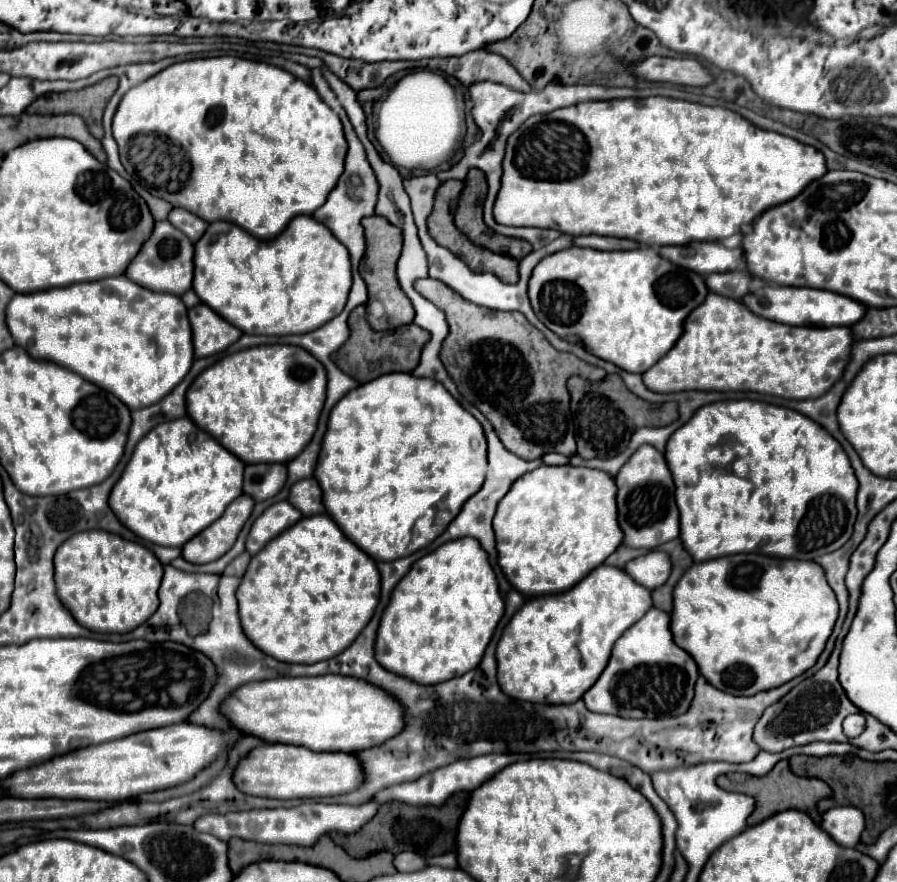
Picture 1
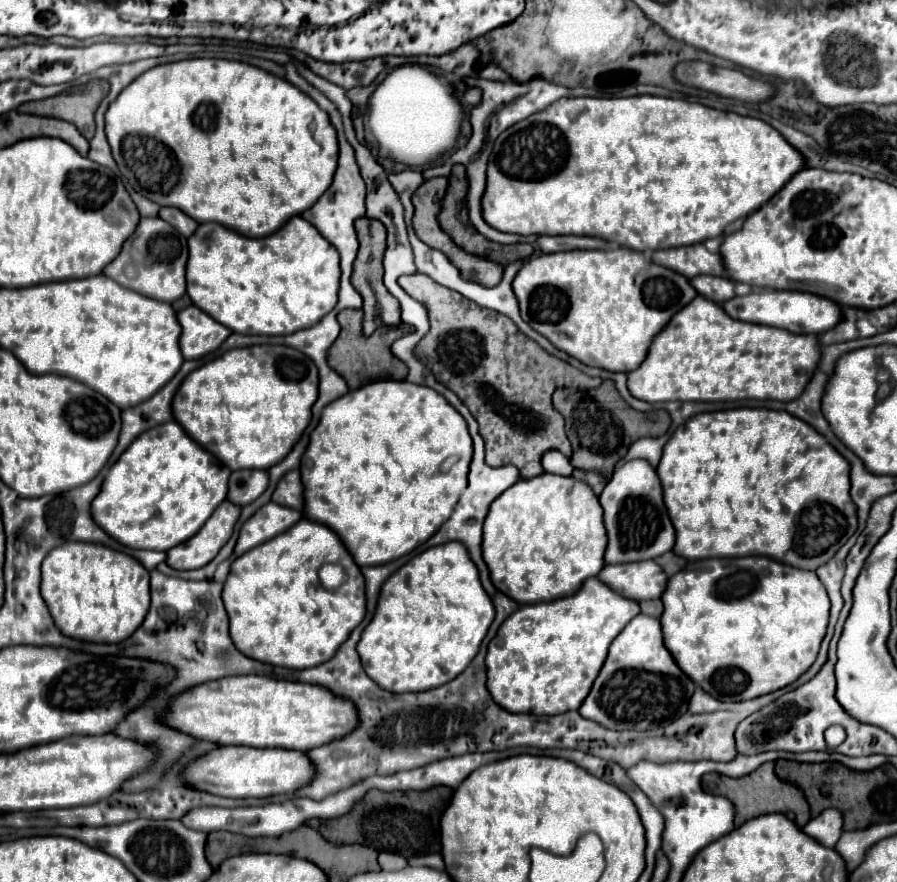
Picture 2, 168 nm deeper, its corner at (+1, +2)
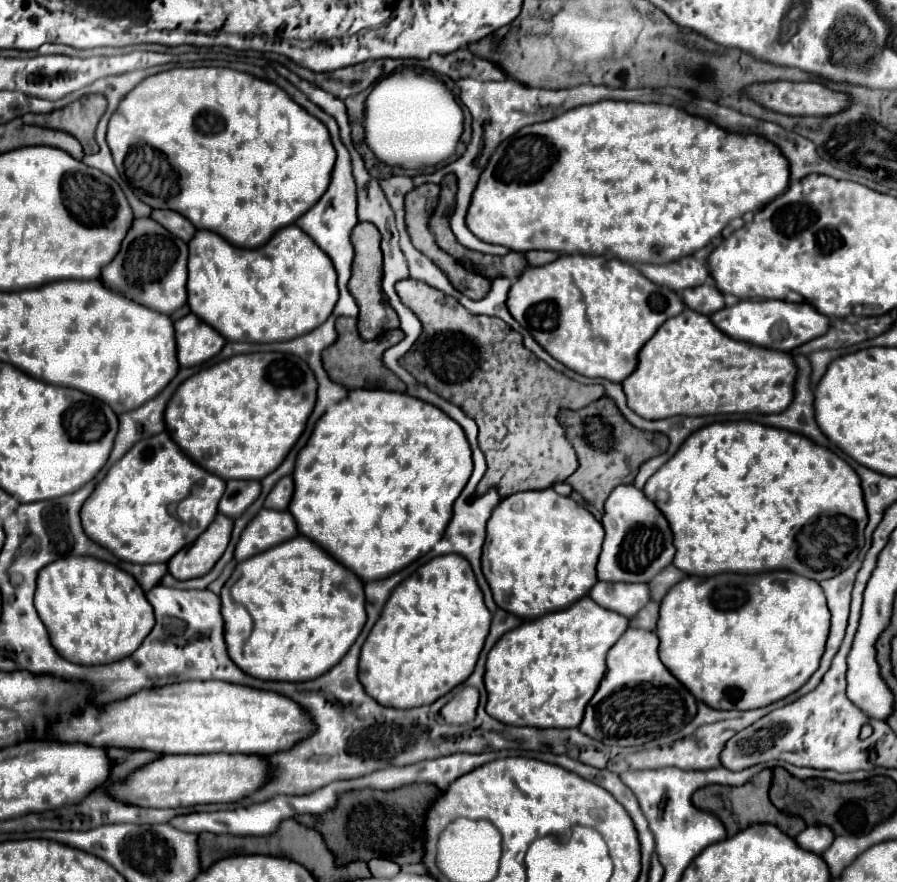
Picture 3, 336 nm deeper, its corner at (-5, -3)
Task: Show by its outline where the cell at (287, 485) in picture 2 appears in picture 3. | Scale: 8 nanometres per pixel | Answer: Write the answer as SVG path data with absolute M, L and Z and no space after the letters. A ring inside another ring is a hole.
M292 476L280 478L280 480L274 484L274 488L268 492L268 496L266 496L266 500L264 500L264 508L272 508L272 510L288 510L292 492L294 492Z

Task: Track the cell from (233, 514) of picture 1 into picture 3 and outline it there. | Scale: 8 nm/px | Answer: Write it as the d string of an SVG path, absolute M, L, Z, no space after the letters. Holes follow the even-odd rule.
M218 514L210 528L200 534L200 538L184 552L182 550L168 562L168 572L178 580L200 578L212 570L212 566L224 554L232 534L232 520Z

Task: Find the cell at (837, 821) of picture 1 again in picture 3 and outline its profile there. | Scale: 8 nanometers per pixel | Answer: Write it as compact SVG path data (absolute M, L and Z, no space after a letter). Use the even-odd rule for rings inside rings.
M808 826L794 840L800 848L814 852L814 854L822 854L832 844L834 834L828 826Z

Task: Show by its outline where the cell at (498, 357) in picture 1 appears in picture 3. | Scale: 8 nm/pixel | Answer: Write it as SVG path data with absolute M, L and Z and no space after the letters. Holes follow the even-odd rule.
M412 278L400 280L396 284L396 294L404 302L404 306L408 306L422 322L422 334L406 354L406 360L404 356L400 358L402 366L420 384L430 388L444 400L454 402L458 408L462 408L466 416L470 416L478 424L478 444L486 456L488 470L480 480L476 494L482 496L490 488L496 488L500 498L508 498L524 490L552 488L556 482L564 482L570 474L574 474L574 470L578 468L576 452L566 440L564 428L558 424L556 416L560 408L580 410L590 402L602 398L604 388L600 384L578 384L566 378L564 374L552 370L550 366L546 366L546 362L542 362L530 350L524 348L522 336L514 332L506 322L502 322L500 318L470 314L454 298L442 294L440 290L434 290L432 286L426 286L424 282Z

